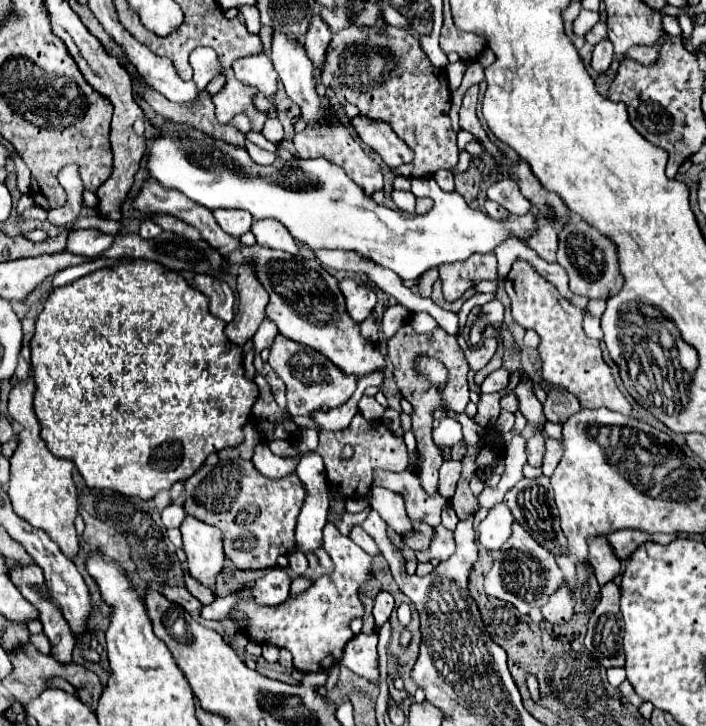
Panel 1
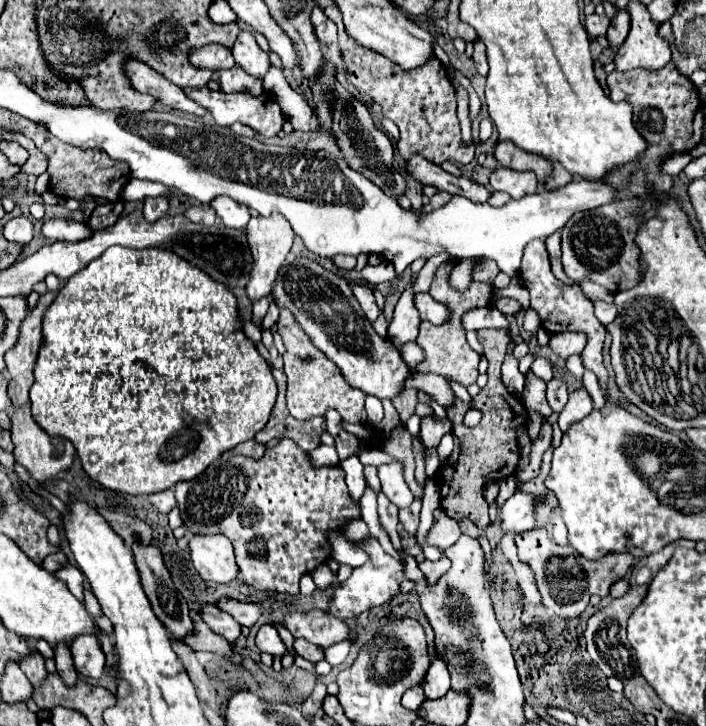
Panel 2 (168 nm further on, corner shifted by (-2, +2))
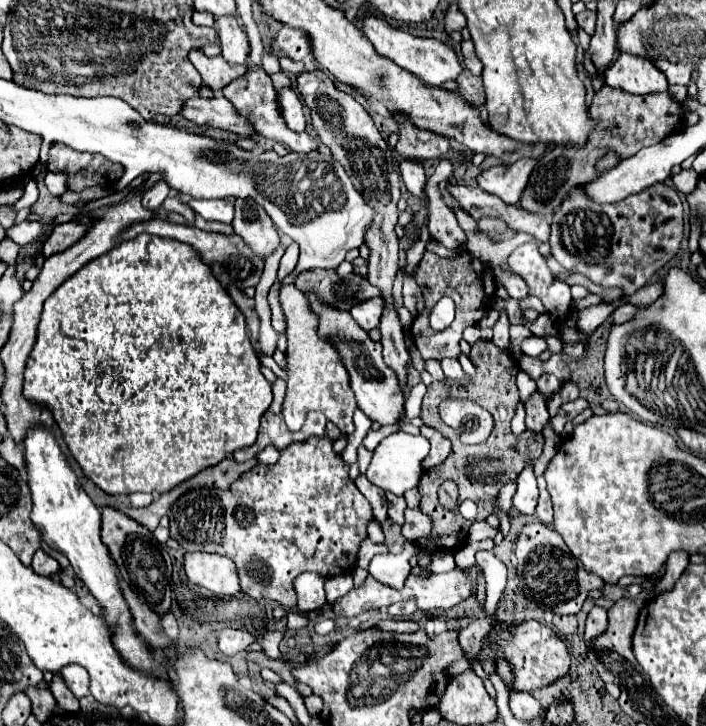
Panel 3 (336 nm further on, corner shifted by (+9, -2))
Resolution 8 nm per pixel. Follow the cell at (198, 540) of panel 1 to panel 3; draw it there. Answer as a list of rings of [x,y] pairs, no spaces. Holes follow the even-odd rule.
[[[203,551],[185,553],[185,573],[191,583],[201,585],[215,595],[239,593],[235,565],[223,555],[203,553]]]

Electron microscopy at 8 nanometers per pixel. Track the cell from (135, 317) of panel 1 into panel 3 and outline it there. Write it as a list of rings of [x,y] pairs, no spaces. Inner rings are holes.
[[[141,233],[141,237],[133,241],[121,241],[115,249],[83,265],[45,301],[37,341],[25,367],[23,397],[27,401],[45,405],[53,413],[71,455],[99,489],[109,495],[131,495],[153,491],[167,493],[181,481],[197,475],[201,469],[217,465],[217,461],[225,459],[235,449],[253,445],[261,415],[271,405],[271,385],[261,373],[261,363],[247,335],[245,317],[231,301],[229,293],[225,293],[225,289],[213,281],[209,269],[205,269],[205,265],[193,257],[193,249],[181,245],[179,241],[161,241],[161,237],[149,237],[147,233]]]

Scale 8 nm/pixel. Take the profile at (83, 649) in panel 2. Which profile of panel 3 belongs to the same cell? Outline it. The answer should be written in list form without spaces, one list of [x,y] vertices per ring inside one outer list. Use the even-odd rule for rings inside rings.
[[[65,665],[61,669],[61,677],[77,699],[89,695],[89,673],[81,665]]]

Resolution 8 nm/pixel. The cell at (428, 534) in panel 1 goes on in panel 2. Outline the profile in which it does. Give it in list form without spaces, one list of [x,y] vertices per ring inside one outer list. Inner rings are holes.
[[[414,499],[408,509],[400,511],[400,521],[410,535],[416,535],[416,529],[418,529],[418,523],[420,523],[418,517],[420,517],[420,499]]]

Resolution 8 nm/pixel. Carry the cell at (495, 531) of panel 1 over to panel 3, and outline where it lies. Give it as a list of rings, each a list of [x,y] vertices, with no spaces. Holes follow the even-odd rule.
[[[525,467],[517,479],[519,479],[519,487],[513,495],[511,507],[517,509],[523,517],[531,517],[537,505],[537,481],[535,481],[533,469]]]

